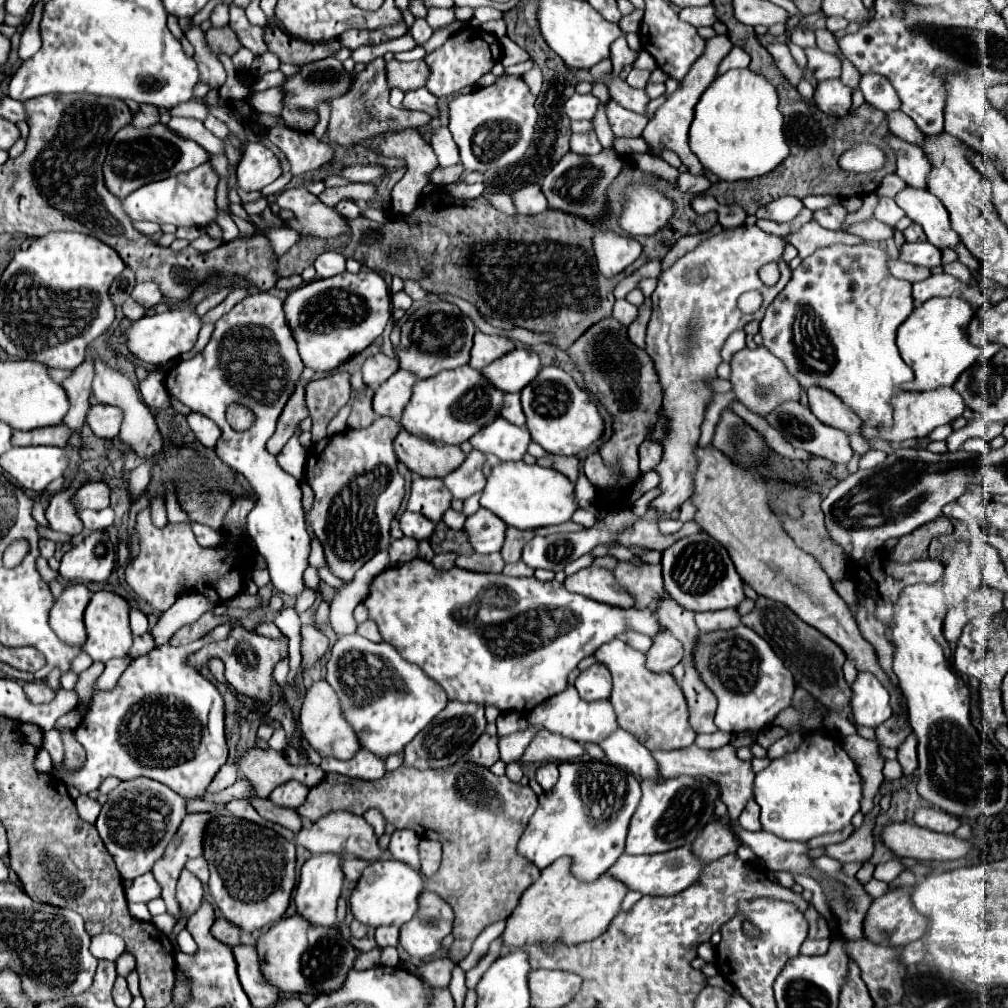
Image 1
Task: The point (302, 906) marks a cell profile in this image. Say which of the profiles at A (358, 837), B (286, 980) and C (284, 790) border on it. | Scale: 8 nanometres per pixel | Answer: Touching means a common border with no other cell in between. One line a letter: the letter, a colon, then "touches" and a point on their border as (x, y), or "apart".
A: touches (329, 852)
B: touches (311, 923)
C: apart

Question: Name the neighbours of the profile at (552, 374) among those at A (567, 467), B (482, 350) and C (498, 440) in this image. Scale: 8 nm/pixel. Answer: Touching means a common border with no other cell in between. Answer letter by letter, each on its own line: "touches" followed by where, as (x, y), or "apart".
A: touches (561, 455)
B: apart
C: touches (529, 432)

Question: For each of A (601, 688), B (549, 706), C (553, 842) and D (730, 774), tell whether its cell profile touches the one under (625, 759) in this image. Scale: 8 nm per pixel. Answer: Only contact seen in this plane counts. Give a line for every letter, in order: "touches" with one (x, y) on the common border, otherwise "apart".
A: apart
B: touches (609, 735)
C: touches (624, 769)
D: touches (657, 763)

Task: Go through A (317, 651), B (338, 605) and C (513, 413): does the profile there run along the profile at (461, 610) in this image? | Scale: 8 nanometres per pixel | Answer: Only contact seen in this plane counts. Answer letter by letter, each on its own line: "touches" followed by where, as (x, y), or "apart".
A: apart
B: touches (371, 581)
C: apart

